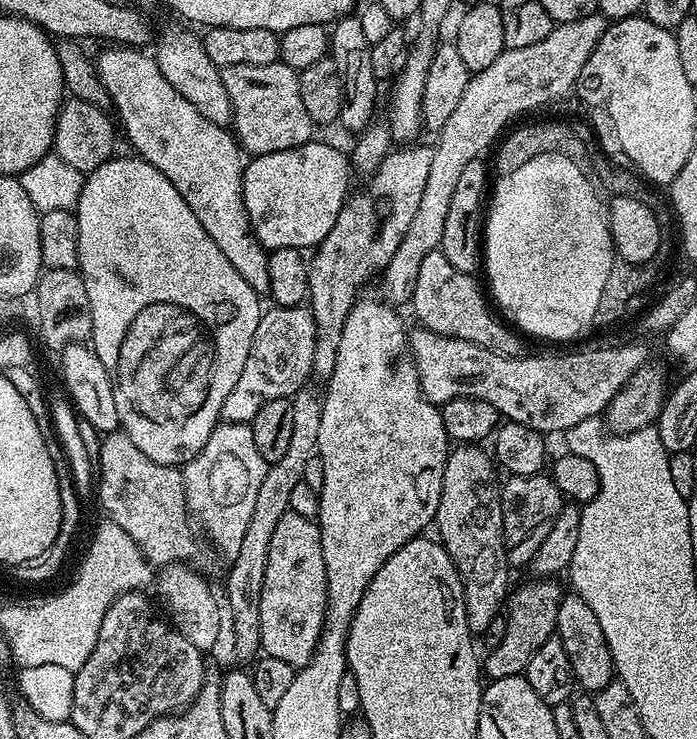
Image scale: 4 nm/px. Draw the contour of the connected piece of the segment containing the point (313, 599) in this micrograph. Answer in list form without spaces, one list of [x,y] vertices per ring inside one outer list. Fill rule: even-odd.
[[[288,511],[282,514],[278,526],[274,526],[274,538],[270,538],[270,554],[266,558],[266,576],[262,578],[260,647],[263,655],[278,658],[281,662],[290,662],[290,666],[297,670],[304,668],[318,646],[327,605],[326,562],[322,558],[320,525],[316,520],[307,520],[302,518],[302,514]]]

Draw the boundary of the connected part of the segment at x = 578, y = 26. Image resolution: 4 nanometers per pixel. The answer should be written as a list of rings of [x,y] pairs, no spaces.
[[[599,14],[580,18],[578,22],[556,24],[552,32],[542,38],[542,42],[534,42],[534,46],[505,48],[491,66],[486,66],[486,70],[475,73],[469,79],[454,114],[450,114],[446,126],[442,126],[435,137],[437,140],[432,148],[430,175],[426,178],[422,202],[414,214],[414,222],[410,222],[406,238],[402,238],[394,258],[390,258],[384,267],[382,296],[387,303],[401,306],[411,301],[422,258],[437,251],[442,242],[442,230],[446,230],[446,213],[450,211],[450,198],[454,198],[454,189],[466,162],[483,157],[483,152],[497,143],[498,137],[513,123],[511,120],[519,112],[540,108],[566,95],[571,88],[573,91],[577,87],[582,66],[586,66],[608,25],[609,21]]]

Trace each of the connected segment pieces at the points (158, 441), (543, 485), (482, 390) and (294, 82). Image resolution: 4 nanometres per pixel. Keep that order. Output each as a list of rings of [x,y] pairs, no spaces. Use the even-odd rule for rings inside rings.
[[[135,155],[119,156],[85,175],[82,194],[74,209],[78,222],[78,271],[86,282],[86,294],[90,298],[92,315],[90,347],[98,354],[98,358],[102,358],[102,365],[109,374],[120,419],[119,427],[128,435],[130,442],[134,442],[134,446],[138,446],[138,450],[142,450],[142,454],[150,458],[150,462],[175,468],[189,464],[200,453],[202,446],[206,446],[216,425],[221,423],[222,402],[226,402],[230,390],[238,386],[242,366],[246,366],[246,354],[250,354],[250,342],[254,342],[254,330],[258,330],[258,322],[262,315],[261,297],[252,289],[250,282],[246,282],[246,278],[242,278],[238,270],[234,270],[230,258],[226,258],[226,254],[222,254],[222,250],[214,246],[214,238],[210,238],[210,234],[202,230],[202,222],[194,218],[194,210],[186,206],[186,198],[182,198],[182,194],[174,190],[174,182],[170,182],[166,174],[162,174],[157,168],[150,166],[150,162]]]
[[[548,474],[508,476],[505,481],[500,484],[504,549],[508,555],[509,565],[524,564],[524,566],[528,566],[531,565],[538,546],[542,546],[542,541],[546,539],[546,534],[550,534],[550,526],[554,526],[566,500],[561,496],[551,475]]]
[[[423,326],[411,329],[410,347],[420,379],[420,389],[432,404],[442,406],[454,398],[463,396],[473,396],[475,400],[488,400],[490,406],[497,408],[505,421],[513,420],[522,426],[530,426],[530,430],[541,434],[563,434],[570,430],[570,426],[578,426],[578,422],[583,422],[585,418],[600,416],[607,409],[614,394],[649,359],[648,348],[644,344],[588,348],[585,352],[564,352],[561,356],[499,356],[474,342],[434,334]]]
[[[279,62],[266,66],[226,66],[220,69],[220,77],[226,86],[226,94],[230,94],[232,107],[231,131],[234,133],[241,149],[249,157],[274,154],[278,150],[290,150],[307,144],[314,136],[314,125],[310,114],[306,114],[306,106],[302,102],[300,74],[297,69]]]

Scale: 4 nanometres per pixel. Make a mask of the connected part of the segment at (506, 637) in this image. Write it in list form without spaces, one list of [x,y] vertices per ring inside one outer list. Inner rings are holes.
[[[532,578],[529,581],[509,595],[506,601],[506,632],[493,647],[496,649],[488,657],[483,657],[482,672],[489,681],[527,673],[534,650],[538,650],[538,646],[542,646],[542,642],[546,642],[556,631],[558,606],[560,599],[566,595],[565,589],[560,589],[552,578]]]

